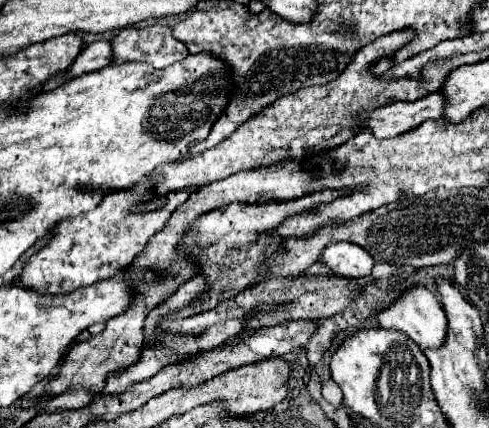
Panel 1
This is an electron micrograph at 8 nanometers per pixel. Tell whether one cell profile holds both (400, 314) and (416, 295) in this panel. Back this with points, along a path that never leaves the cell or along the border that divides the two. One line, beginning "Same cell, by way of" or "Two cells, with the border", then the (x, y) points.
Same cell, by way of (398, 313)

